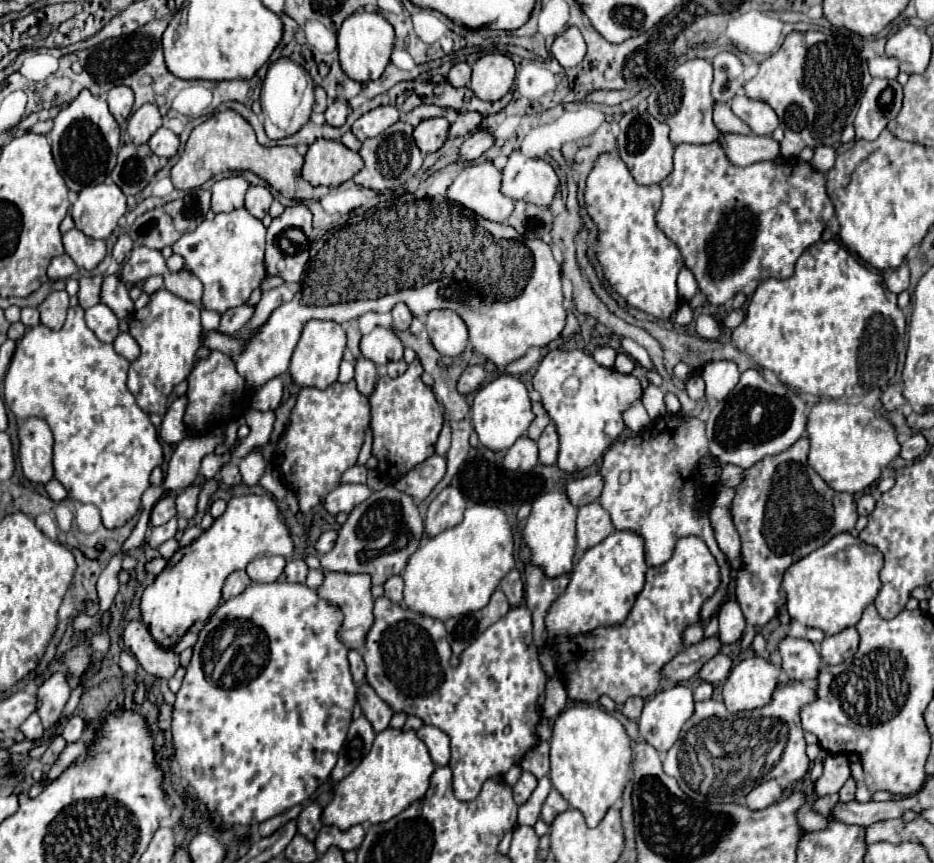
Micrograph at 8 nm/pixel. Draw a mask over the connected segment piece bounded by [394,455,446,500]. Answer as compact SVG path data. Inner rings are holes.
M432 455L424 463L416 465L408 475L400 475L394 481L398 491L404 491L418 500L424 500L446 473L446 459Z

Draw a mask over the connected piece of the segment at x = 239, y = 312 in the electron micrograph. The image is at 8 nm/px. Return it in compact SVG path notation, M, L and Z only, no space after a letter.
M240 305L240 307L234 307L232 311L226 311L220 319L220 325L218 325L218 333L226 333L226 335L234 335L236 331L240 331L248 321L250 317L254 315L254 307L250 305Z

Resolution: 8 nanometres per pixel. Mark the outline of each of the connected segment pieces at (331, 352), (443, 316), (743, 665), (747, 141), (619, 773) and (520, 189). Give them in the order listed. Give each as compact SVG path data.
M308 321L304 325L302 337L294 349L290 361L290 375L298 387L316 387L324 389L338 379L338 365L342 361L342 353L346 347L346 333L342 325L334 321Z
M432 311L426 317L426 331L440 355L456 357L468 345L468 329L452 311Z
M764 657L742 659L732 667L724 683L724 703L728 711L752 711L764 707L772 701L772 691L778 685L782 669L776 663L766 661Z
M724 133L720 143L726 149L728 159L734 165L752 165L764 159L776 159L780 155L780 143L770 135L734 135Z
M578 705L558 715L550 743L550 781L554 789L570 803L572 809L582 811L588 827L596 827L604 819L608 809L614 807L618 799L622 799L622 793L630 779L630 769L632 769L632 743L624 725L614 715L610 715L600 707L590 705Z
M514 151L502 171L502 193L540 207L550 207L558 191L558 175L544 159L524 157Z

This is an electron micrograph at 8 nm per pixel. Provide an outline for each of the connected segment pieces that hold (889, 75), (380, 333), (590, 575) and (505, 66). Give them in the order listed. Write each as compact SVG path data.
M874 57L868 61L868 69L872 77L882 77L882 79L896 79L900 69L896 59L890 57Z
M376 327L360 341L360 353L374 361L376 365L384 365L388 361L400 361L402 359L402 341L392 329Z
M614 531L598 545L584 551L574 565L566 591L556 599L546 615L546 631L552 641L590 635L596 627L618 627L628 617L646 581L644 539L632 531Z
M490 53L480 57L472 65L470 89L482 101L502 99L514 83L514 63L510 57L500 53Z

